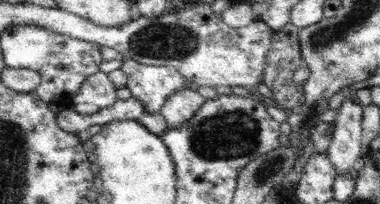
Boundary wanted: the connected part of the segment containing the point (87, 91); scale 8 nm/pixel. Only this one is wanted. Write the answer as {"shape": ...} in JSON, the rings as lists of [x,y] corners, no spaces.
{"shape":[[[98,70],[89,75],[70,99],[69,106],[82,115],[92,115],[110,107],[117,100],[116,85],[108,74]]]}

